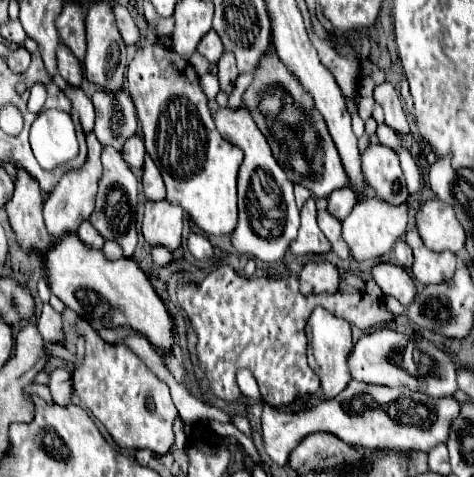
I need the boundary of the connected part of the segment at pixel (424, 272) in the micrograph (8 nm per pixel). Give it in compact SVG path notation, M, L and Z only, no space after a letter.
M408 231L406 233L406 243L412 247L414 251L414 277L422 283L422 285L432 285L432 283L444 283L450 281L456 267L458 267L458 259L454 253L444 251L444 253L434 253L430 251L424 243L422 237L418 235L418 231Z

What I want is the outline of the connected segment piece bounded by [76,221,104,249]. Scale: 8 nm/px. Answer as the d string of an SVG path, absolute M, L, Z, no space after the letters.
M86 221L86 223L82 223L80 227L78 227L78 237L86 243L86 245L92 245L94 249L102 249L104 247L104 239L102 239L102 235L90 225L90 221Z

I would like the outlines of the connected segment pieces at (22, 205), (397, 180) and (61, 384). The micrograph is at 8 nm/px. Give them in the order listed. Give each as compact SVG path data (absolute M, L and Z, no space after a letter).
M16 167L14 193L6 203L10 225L22 245L22 249L34 249L44 253L52 243L42 217L42 191L32 175Z
M382 143L370 145L362 153L362 173L376 195L392 205L406 201L406 177L400 167L398 153Z
M52 367L48 371L48 389L52 393L52 399L58 405L68 405L70 403L70 393L72 393L70 371L66 371L62 367Z

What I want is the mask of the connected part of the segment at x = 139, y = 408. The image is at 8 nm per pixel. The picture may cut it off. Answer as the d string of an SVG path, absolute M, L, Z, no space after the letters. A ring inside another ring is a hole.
M80 317L76 319L76 337L84 337L84 345L86 345L86 355L82 365L74 371L74 389L76 395L80 397L80 401L86 405L86 409L108 429L108 433L112 435L112 439L120 445L120 447L128 447L128 449L150 449L156 455L166 455L174 443L174 433L172 433L172 425L174 419L178 415L172 399L170 399L170 391L168 385L164 381L160 381L154 373L148 371L148 367L142 363L142 359L124 343L120 345L112 345L108 341L104 341L90 325L86 325L86 321L82 321ZM152 399L154 401L154 411L148 411L146 401Z

